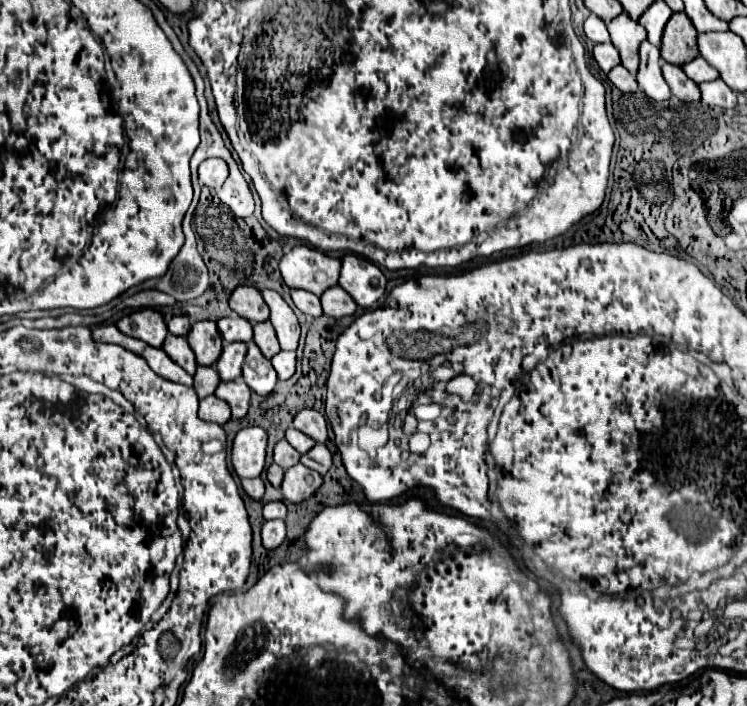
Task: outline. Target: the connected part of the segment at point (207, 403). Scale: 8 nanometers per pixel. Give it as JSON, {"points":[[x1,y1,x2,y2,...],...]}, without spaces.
{"points":[[207,396,199,402,199,418,205,422,215,422,215,424,225,424,231,414,229,414,229,406,227,402,215,398,215,396]]}

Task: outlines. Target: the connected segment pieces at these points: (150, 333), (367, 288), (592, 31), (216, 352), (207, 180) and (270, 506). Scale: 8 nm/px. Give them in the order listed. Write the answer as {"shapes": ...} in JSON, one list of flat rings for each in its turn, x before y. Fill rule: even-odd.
{"shapes":[[[143,308,143,310,135,310,127,316,123,316,117,324,115,324,125,336,143,340,145,344,153,346,153,348,161,348,165,336,167,336,167,326,163,322,163,316,153,310,153,308]],[[345,254,341,258,339,286,351,294,351,298,361,308,371,308,385,292,383,272,369,260,355,254]],[[589,16,585,20,585,38,591,42,591,44,599,44,599,42,609,42,607,38,607,24,601,20,601,18,595,18,595,16]],[[211,320,195,322,191,326,191,332,187,334,187,342,189,342,191,350,195,352,199,366,213,366,217,362,217,358,221,356,223,338,217,330,217,324]],[[211,158,211,160,205,160,201,166,199,166,199,182,209,186,209,188,219,188,223,186,227,178,227,164,219,158]],[[267,502,263,506,263,520,283,520,287,516,287,508,283,502]]]}

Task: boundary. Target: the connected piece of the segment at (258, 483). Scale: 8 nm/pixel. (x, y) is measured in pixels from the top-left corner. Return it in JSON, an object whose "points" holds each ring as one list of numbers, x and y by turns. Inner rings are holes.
{"points":[[251,478,251,480,241,480,241,486,245,490,245,494,253,500,261,500,263,492,265,492,265,486,263,486,263,480,261,478]]}

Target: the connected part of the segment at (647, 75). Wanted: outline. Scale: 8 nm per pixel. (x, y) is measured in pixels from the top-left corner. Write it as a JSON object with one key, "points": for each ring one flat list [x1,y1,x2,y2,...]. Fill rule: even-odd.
{"points":[[647,40,639,46,639,70,637,70,637,84,651,100,669,100,671,92,667,90,667,82,661,76,661,54,659,48,651,46]]}

